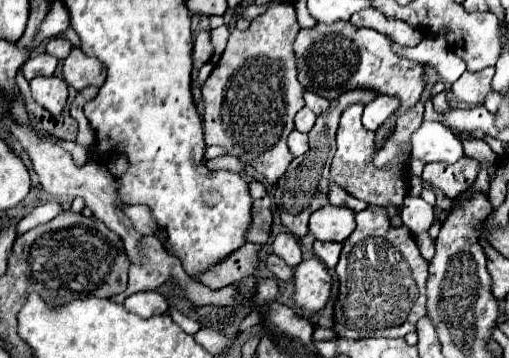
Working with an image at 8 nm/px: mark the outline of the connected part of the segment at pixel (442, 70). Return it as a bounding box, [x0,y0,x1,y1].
[388,37,466,81]

